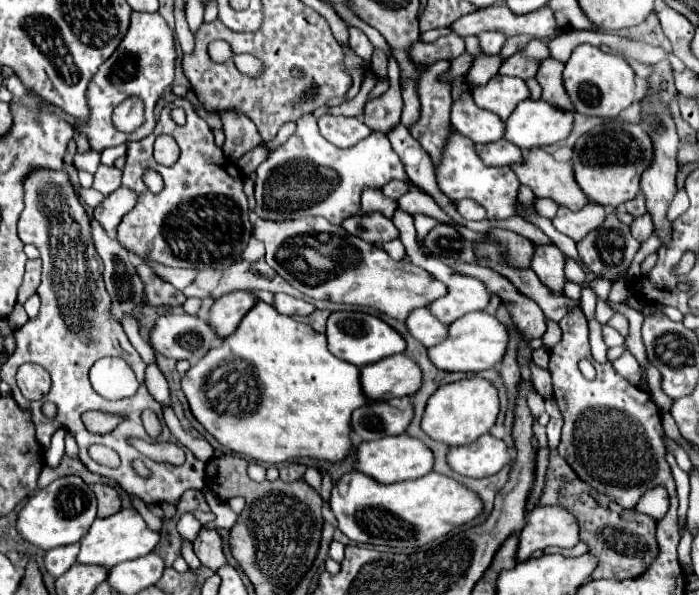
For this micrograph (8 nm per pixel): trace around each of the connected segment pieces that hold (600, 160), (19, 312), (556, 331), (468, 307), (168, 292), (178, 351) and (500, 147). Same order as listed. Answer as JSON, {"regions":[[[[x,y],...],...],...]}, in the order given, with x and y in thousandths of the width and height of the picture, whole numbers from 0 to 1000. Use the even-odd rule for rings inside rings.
{"regions":[[[[876,203],[850,213],[844,224],[827,234],[821,247],[821,297],[830,318],[864,348],[881,351],[884,345],[904,338],[916,328],[916,297],[936,271],[936,244],[927,220],[918,210],[893,203]]],[[[29,509],[17,523],[17,533],[11,533],[11,543],[14,543],[17,556],[23,556],[23,553],[29,553],[29,550],[34,550],[40,543],[40,529],[37,529],[37,523],[34,523],[34,516]]],[[[784,539],[784,546],[787,546],[787,553],[781,553],[781,560],[778,560],[778,566],[775,566],[778,583],[795,580],[795,573],[801,573],[801,566],[804,566],[804,556],[801,556],[801,546],[798,546],[798,543]]],[[[572,351],[572,355],[567,355],[567,361],[561,365],[561,371],[564,371],[564,378],[572,385],[572,402],[579,415],[581,427],[587,432],[587,439],[589,439],[592,445],[609,452],[612,459],[618,459],[627,472],[632,472],[632,476],[641,479],[641,496],[632,499],[629,506],[621,506],[621,509],[615,513],[618,526],[624,526],[624,533],[629,533],[629,539],[638,539],[638,543],[644,546],[647,539],[664,533],[667,526],[695,519],[695,513],[701,509],[701,499],[704,499],[704,492],[698,489],[698,482],[695,482],[687,469],[670,466],[670,462],[661,462],[661,459],[652,459],[652,455],[649,455],[647,449],[641,449],[635,439],[629,439],[629,435],[624,435],[624,432],[618,432],[618,429],[609,429],[609,425],[598,415],[595,385],[592,385],[592,378],[589,378],[589,361],[587,361],[587,358],[578,358],[578,355]]],[[[200,445],[197,459],[200,459],[200,466],[203,466],[206,479],[209,479],[209,506],[212,506],[212,513],[229,516],[229,513],[243,509],[243,516],[252,516],[252,513],[260,513],[266,506],[260,489],[249,486],[243,476],[232,472],[229,466],[223,466],[215,449]]],[[[232,529],[226,533],[215,570],[220,587],[237,600],[280,610],[315,566],[292,536],[275,529]]],[[[712,237],[704,244],[681,244],[681,254],[687,257],[690,271],[695,277],[735,277],[735,274],[750,274],[750,257],[744,247],[732,244],[730,237]]]]}

